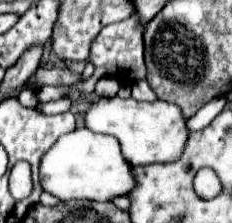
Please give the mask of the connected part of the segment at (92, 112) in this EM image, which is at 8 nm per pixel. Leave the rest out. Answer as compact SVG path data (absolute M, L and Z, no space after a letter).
M100 98L84 114L84 124L92 132L110 134L122 146L122 156L132 166L144 166L154 162L174 162L184 150L188 140L186 118L180 114L180 108L168 102L138 102L134 98Z

